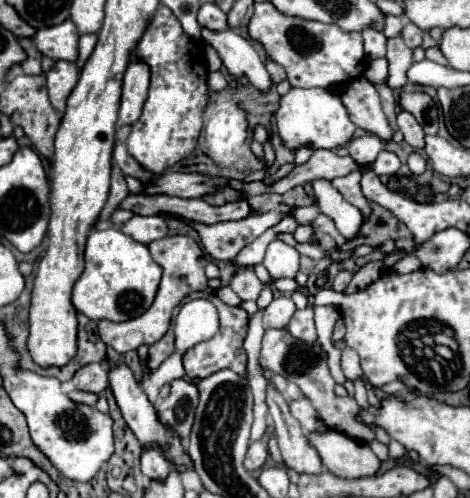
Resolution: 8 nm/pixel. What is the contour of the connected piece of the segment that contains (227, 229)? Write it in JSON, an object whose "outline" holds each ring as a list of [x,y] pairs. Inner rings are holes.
{"outline":[[[267,212],[261,216],[247,216],[243,220],[235,220],[235,222],[219,222],[219,224],[199,224],[181,216],[173,216],[173,214],[161,214],[161,216],[171,216],[171,218],[179,218],[183,224],[191,226],[201,242],[203,248],[215,258],[215,260],[235,260],[235,256],[247,246],[251,244],[255,238],[259,238],[267,228],[275,226],[283,214],[277,212]]]}

